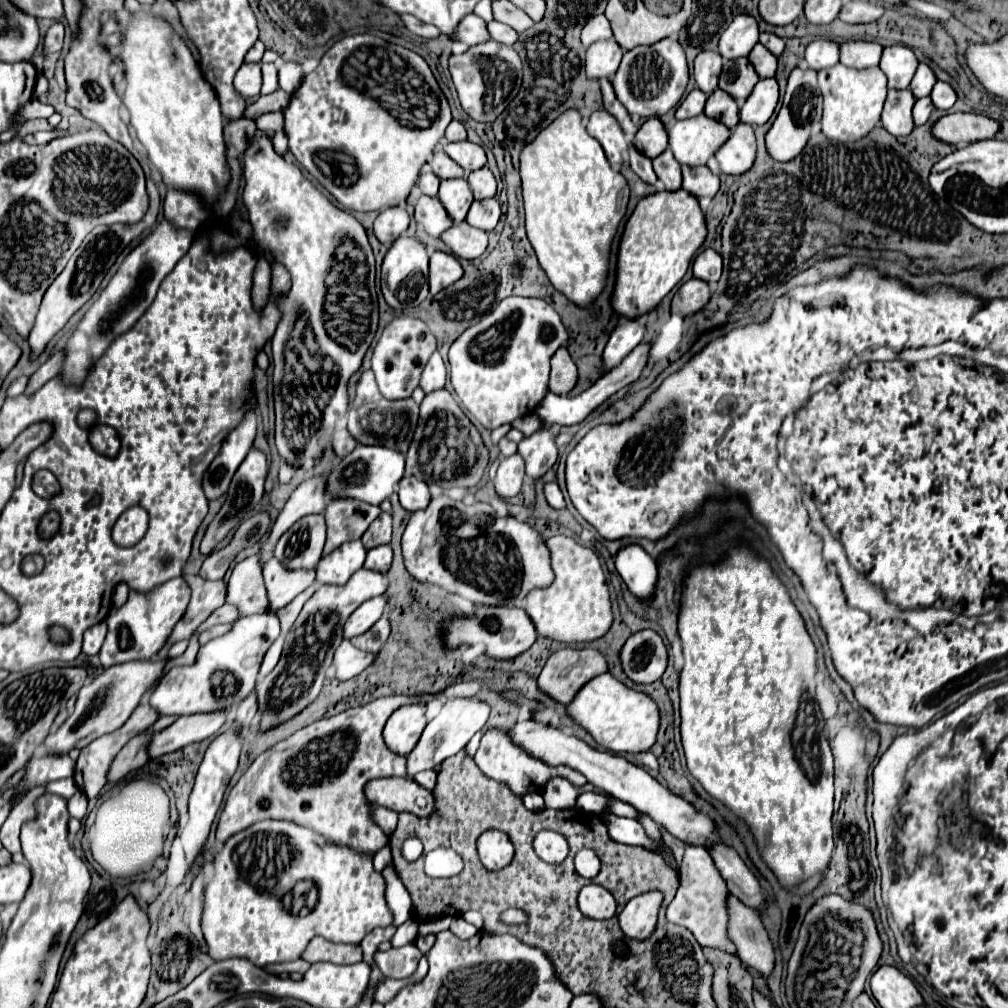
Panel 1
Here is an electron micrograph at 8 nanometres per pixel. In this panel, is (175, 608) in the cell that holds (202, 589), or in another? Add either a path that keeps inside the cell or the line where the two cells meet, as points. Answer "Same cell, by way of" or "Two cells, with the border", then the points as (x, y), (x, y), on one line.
Two cells, with the border (157, 656), (159, 650), (165, 645), (167, 638), (173, 631), (174, 625), (185, 614), (190, 602), (192, 590), (183, 577)

